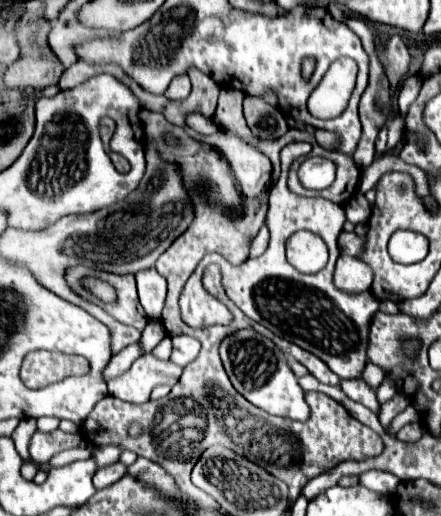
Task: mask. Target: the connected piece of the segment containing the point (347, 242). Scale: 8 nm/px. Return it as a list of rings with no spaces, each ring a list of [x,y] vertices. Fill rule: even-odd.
[[[342,232],[338,244],[340,244],[342,254],[354,256],[354,258],[360,258],[364,254],[364,238],[356,236],[354,232]]]

